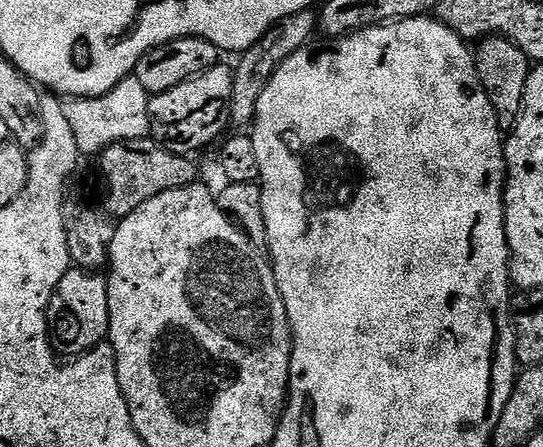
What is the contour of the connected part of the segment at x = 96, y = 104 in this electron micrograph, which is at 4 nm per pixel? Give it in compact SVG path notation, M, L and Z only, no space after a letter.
M130 75L102 96L68 100L64 104L64 115L74 132L80 154L95 157L116 142L146 140L150 131L149 98L142 83Z

